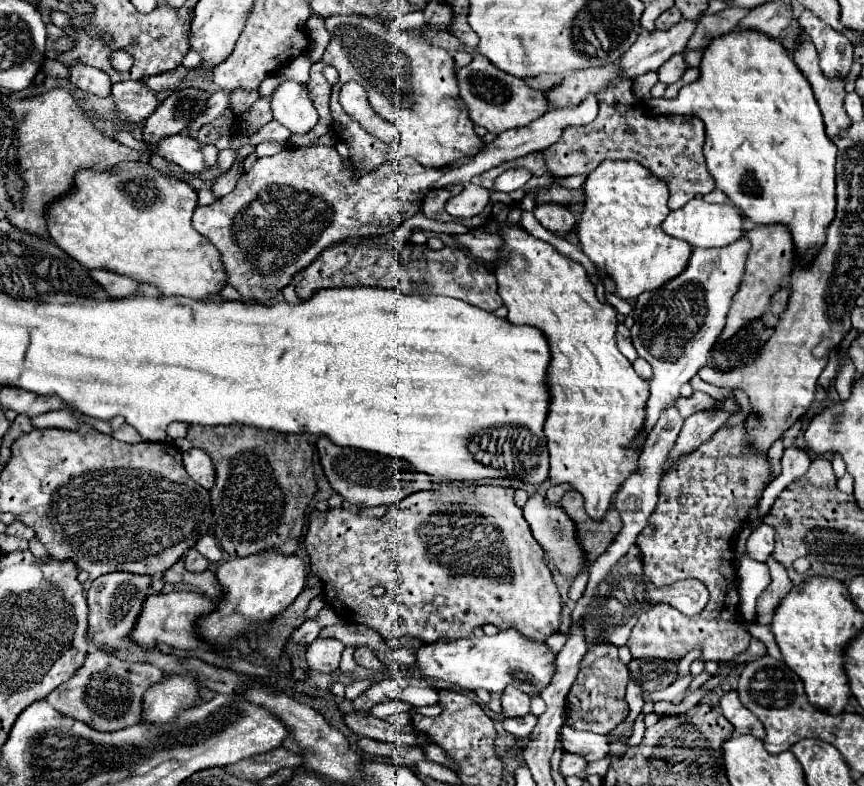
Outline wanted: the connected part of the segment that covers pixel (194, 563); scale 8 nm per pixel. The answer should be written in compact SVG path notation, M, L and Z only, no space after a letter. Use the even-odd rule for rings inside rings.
M196 549L186 551L184 563L186 563L186 569L188 569L188 571L194 571L194 573L206 571L206 567L208 567L208 559L206 559L206 557L202 557Z

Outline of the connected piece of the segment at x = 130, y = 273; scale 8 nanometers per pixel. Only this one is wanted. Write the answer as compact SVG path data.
M120 163L106 173L78 171L76 189L48 207L48 231L54 243L86 269L112 269L118 275L154 285L162 295L184 295L206 299L220 295L226 285L226 269L220 251L192 227L192 213L198 207L196 191L176 177L170 177L148 163Z

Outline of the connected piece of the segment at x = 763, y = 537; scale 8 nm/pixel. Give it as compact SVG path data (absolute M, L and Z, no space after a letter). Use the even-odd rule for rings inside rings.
M760 525L748 537L746 553L756 561L766 563L766 559L772 555L772 551L774 551L774 529L768 525Z

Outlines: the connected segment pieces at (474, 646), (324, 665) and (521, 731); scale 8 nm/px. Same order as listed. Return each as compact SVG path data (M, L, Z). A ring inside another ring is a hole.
M514 629L500 631L494 637L470 637L458 641L436 641L424 645L416 653L416 663L426 679L438 679L446 683L456 683L470 691L486 689L490 693L502 693L506 685L514 685L516 689L534 695L550 685L556 673L556 653L542 641L526 639L518 635Z
M318 637L314 639L314 643L308 645L308 651L306 651L308 667L320 673L334 673L340 665L342 651L344 651L344 645L340 641Z
M528 713L522 719L512 719L512 723L504 723L504 729L516 737L528 737L536 725L536 717Z

